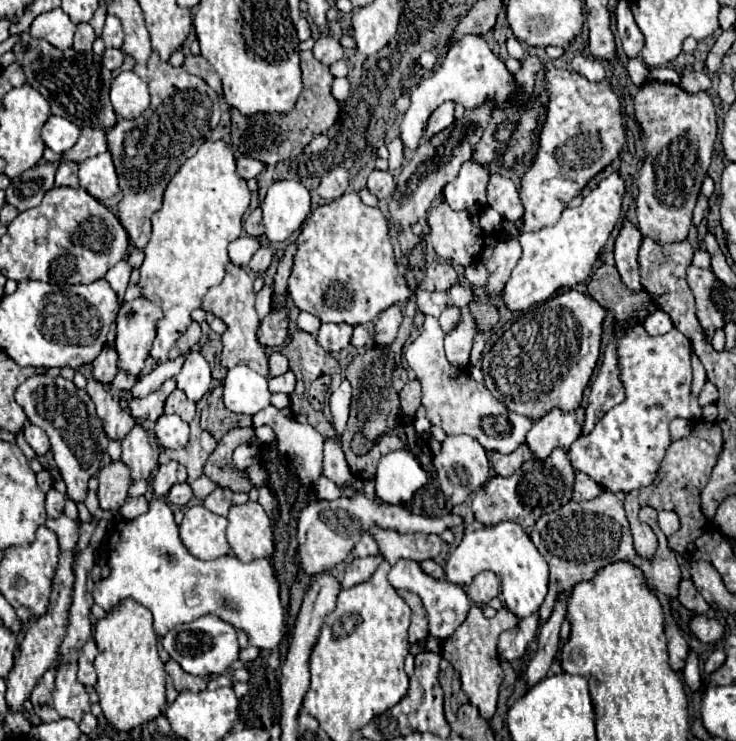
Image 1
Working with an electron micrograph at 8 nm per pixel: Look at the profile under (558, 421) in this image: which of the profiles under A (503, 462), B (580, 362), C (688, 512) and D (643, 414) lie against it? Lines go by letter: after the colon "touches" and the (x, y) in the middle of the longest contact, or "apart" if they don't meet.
A: touches (529, 450)
B: touches (558, 409)
C: apart
D: touches (573, 441)

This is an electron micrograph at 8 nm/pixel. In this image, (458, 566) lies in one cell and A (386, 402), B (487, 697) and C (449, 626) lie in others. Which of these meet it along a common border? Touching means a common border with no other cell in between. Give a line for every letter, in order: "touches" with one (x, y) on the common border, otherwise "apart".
A: apart
B: touches (511, 612)
C: touches (454, 583)

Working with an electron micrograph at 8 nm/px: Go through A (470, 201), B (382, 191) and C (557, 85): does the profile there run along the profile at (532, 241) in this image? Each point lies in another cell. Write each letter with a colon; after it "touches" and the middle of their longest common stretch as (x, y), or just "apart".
A: apart
B: apart
C: touches (547, 225)

